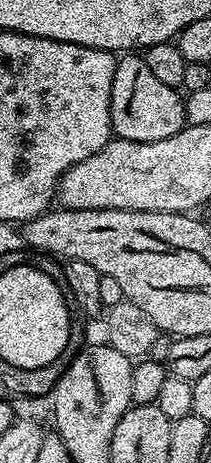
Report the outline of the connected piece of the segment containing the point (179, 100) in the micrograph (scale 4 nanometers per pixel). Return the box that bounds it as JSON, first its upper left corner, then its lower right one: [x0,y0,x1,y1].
[111,52,185,142]

